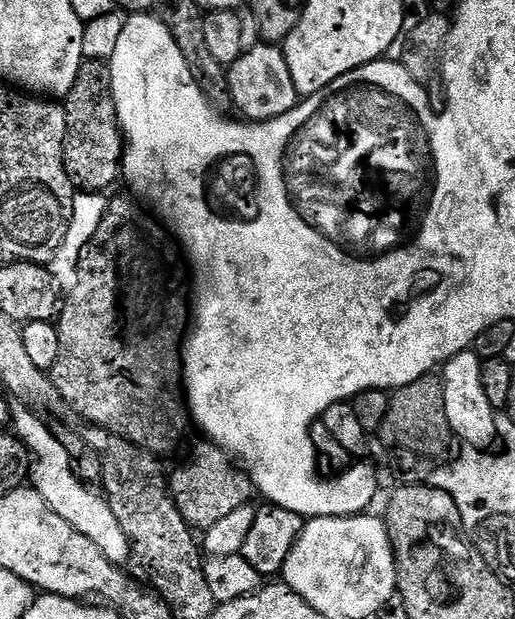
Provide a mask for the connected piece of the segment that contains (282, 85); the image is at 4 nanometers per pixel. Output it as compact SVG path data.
M262 41L257 48L246 51L228 64L227 70L233 106L238 112L242 111L240 114L246 120L262 123L268 119L283 117L283 113L287 113L299 102L295 81L291 81L291 69L287 69L285 52L280 46Z

